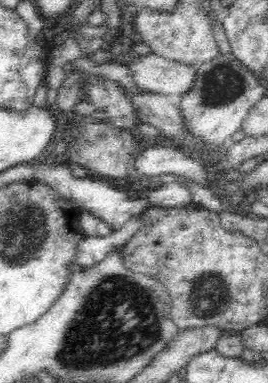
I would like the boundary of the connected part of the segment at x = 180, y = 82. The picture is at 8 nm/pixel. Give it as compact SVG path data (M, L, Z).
M149 53L128 66L130 75L143 89L151 93L185 95L193 89L197 77L197 65L171 60L159 54Z

